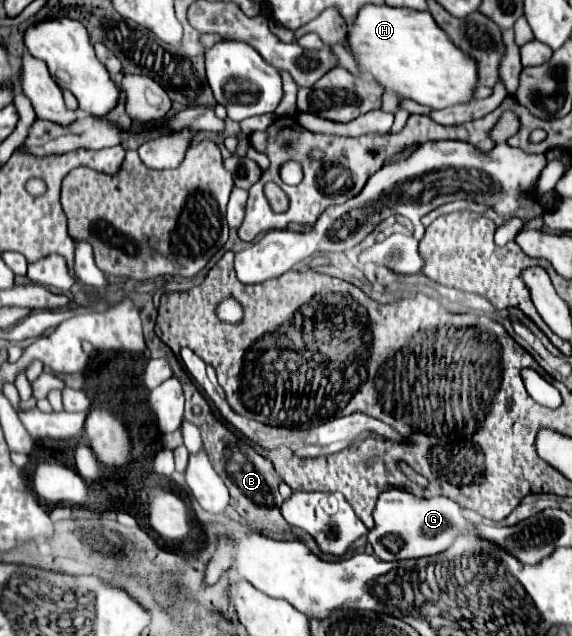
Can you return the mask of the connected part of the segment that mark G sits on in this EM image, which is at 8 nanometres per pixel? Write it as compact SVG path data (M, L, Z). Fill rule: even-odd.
M388 489L380 493L374 507L374 523L374 529L368 533L368 543L382 561L436 555L448 549L454 537L468 527L462 509L452 499L420 499L404 489Z

